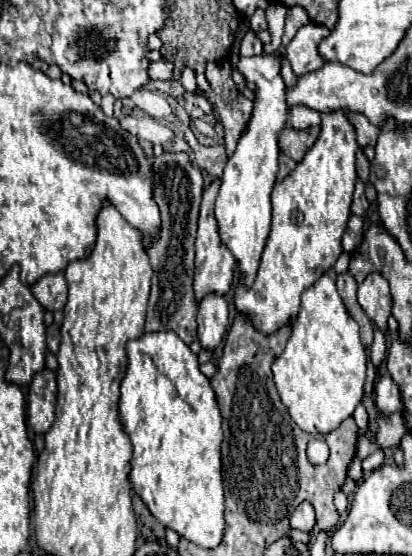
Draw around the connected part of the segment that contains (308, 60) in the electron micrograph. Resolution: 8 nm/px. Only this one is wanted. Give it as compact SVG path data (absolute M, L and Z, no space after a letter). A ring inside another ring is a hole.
M306 24L302 26L296 36L286 46L286 58L292 64L292 70L296 76L304 76L308 72L318 70L324 60L318 54L318 44L330 34L326 26L320 24Z

